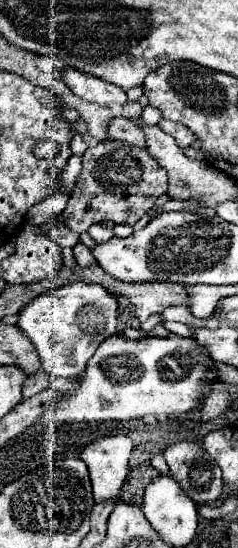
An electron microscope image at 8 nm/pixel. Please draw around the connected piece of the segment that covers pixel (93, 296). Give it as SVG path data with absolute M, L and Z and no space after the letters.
M72 282L36 296L18 312L16 326L30 338L52 376L76 378L104 338L118 334L118 302L100 284Z

